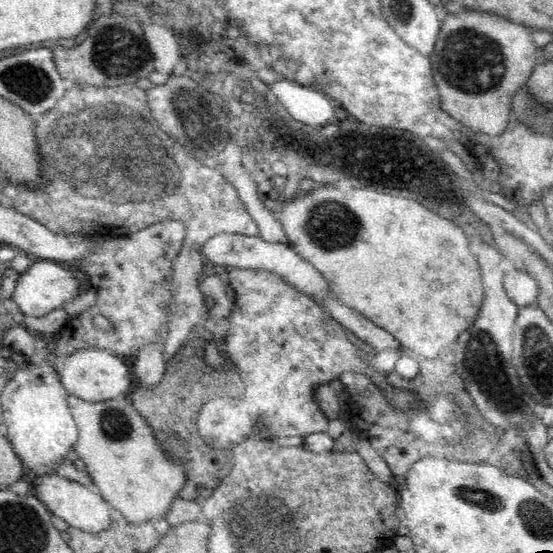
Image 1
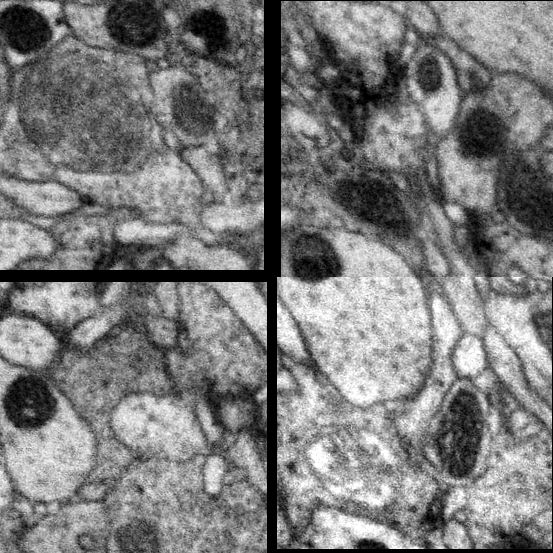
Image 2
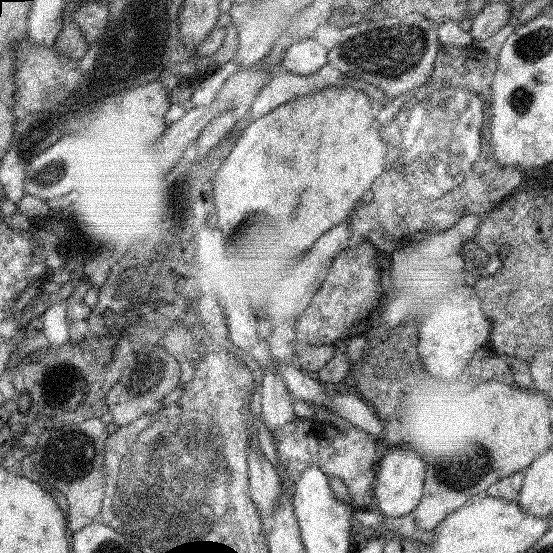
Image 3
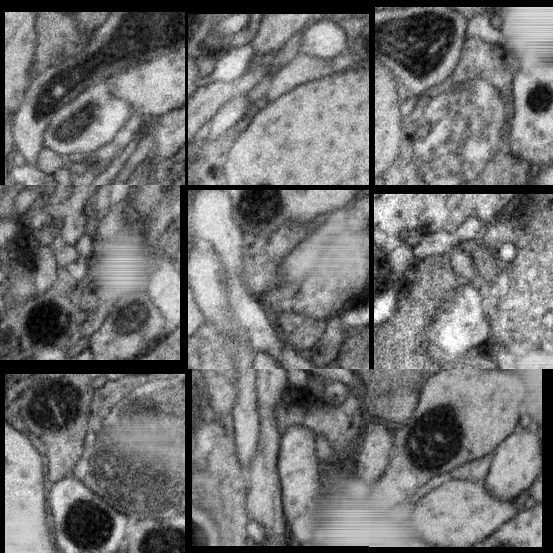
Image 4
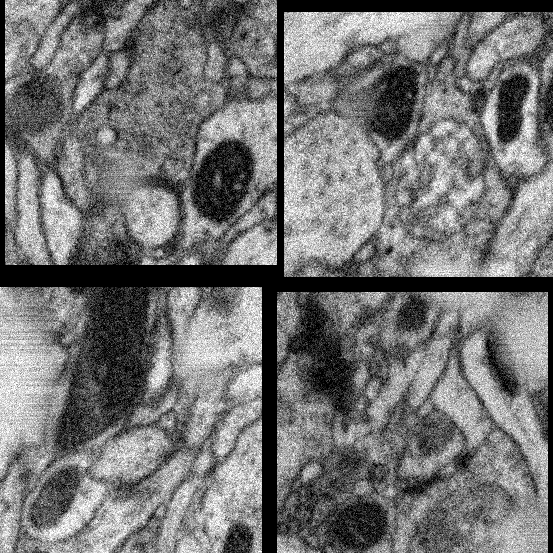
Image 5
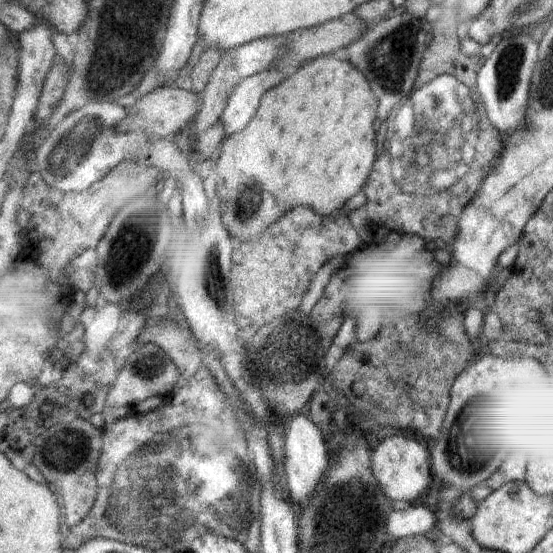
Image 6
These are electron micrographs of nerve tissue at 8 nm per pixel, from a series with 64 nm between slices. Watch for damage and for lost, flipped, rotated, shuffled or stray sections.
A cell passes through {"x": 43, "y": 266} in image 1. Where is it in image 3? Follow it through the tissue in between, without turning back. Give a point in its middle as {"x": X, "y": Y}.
{"x": 326, "y": 526}

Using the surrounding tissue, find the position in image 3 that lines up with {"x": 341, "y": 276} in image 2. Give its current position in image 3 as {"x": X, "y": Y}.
{"x": 262, "y": 210}

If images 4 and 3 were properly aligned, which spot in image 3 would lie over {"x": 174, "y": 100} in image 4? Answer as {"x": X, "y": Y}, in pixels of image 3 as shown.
{"x": 155, "y": 131}

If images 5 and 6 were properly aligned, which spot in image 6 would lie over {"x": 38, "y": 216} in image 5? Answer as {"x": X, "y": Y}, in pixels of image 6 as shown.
{"x": 287, "y": 463}

